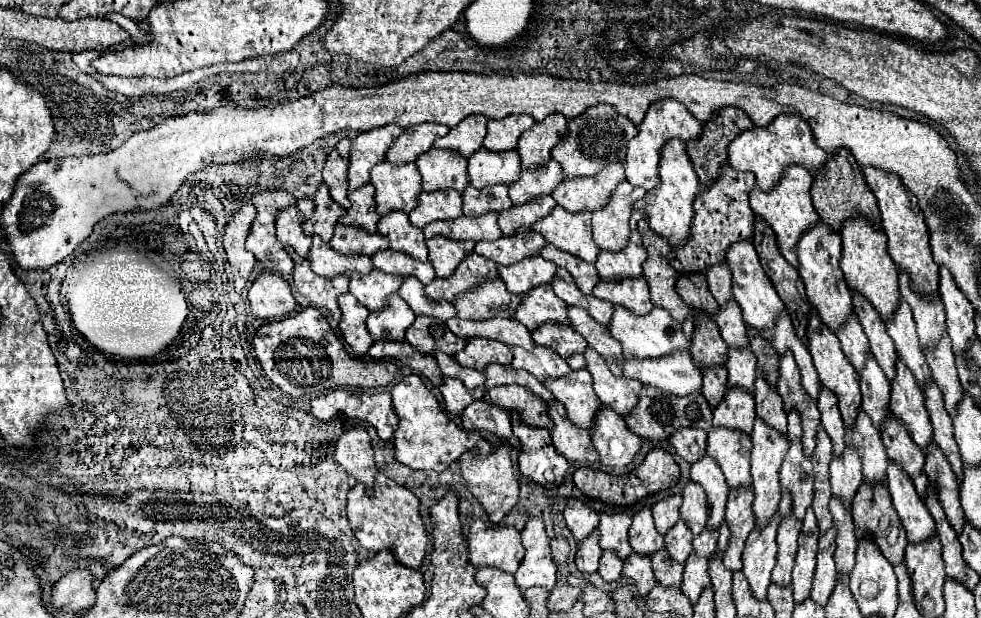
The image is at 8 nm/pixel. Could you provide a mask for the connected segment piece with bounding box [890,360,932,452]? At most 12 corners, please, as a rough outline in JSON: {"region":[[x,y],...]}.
{"region":[[902,360],[896,362],[890,412],[926,452],[932,424],[924,394]]}

